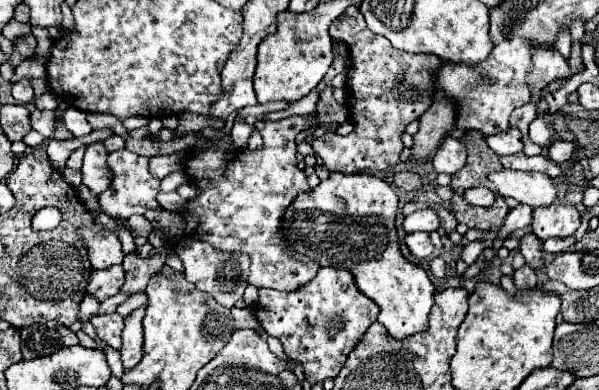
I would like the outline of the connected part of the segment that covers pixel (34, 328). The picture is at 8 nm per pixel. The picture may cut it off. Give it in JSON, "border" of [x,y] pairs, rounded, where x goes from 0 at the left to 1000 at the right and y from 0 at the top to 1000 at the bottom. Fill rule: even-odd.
{"border":[[[90,821],[37,841],[33,867],[37,867],[37,918],[40,923],[80,913],[80,908],[97,903],[107,887],[130,882],[130,862],[117,841]]]}

